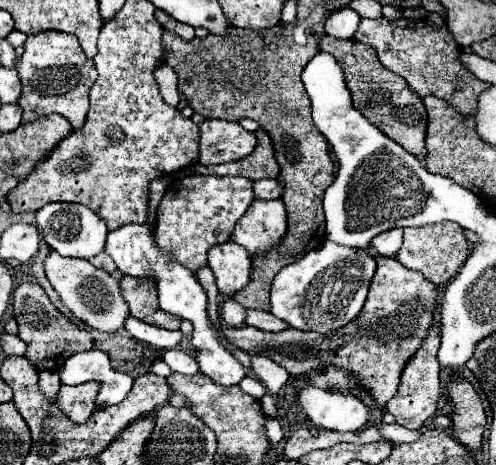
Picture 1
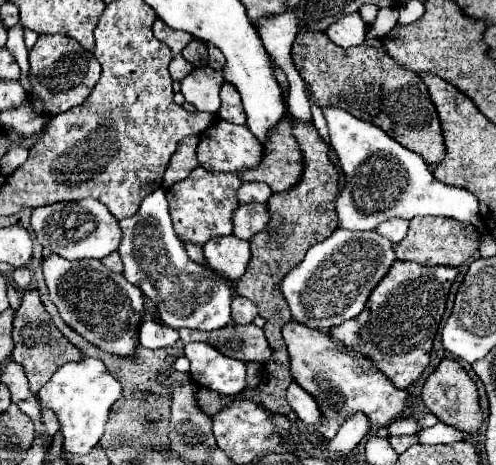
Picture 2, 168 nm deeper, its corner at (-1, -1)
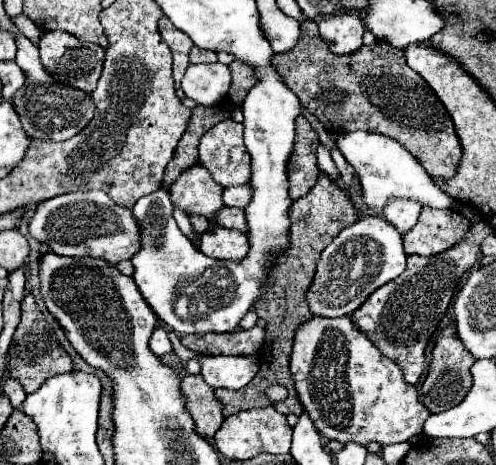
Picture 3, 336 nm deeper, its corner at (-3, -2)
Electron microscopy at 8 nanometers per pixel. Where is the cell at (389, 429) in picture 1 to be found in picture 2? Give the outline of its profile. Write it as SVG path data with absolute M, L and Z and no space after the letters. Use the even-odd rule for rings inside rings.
M438 422L436 426L432 426L430 430L420 430L420 442L422 444L440 444L440 442L458 442L458 440L468 440L472 438L472 434L460 432L452 426L446 426L442 422Z

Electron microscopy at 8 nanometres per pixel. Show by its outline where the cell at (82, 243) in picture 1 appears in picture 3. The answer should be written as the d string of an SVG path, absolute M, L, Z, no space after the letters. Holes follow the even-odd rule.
M104 191L64 193L62 197L42 201L30 219L28 231L56 255L100 257L110 265L130 259L140 249L138 225L132 211L116 205Z

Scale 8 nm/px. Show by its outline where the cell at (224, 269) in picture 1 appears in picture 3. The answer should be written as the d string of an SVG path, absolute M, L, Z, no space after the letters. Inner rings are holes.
M214 225L206 233L200 235L198 249L212 259L240 261L242 257L246 257L250 245L248 245L248 237L244 233Z

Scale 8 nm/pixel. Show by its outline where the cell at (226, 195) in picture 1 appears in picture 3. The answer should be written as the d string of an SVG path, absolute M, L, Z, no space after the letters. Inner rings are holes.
M194 165L194 169L186 169L174 181L170 187L170 199L186 215L202 215L208 221L214 221L224 207L222 189L224 187L210 177L206 167Z

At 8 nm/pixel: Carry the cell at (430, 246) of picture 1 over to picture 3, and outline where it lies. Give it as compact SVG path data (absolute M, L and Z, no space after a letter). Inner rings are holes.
M422 209L414 229L404 235L404 253L422 257L438 255L458 245L470 229L472 223L458 211Z

